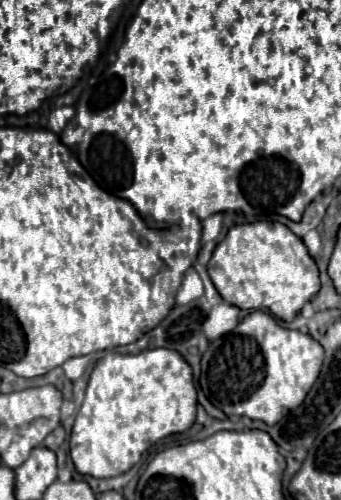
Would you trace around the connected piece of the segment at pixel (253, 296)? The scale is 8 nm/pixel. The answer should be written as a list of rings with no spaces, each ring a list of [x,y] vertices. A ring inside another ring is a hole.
[[[254,222],[254,224],[240,224],[230,228],[230,232],[216,246],[208,262],[208,274],[226,302],[238,306],[240,310],[258,310],[258,308],[270,310],[270,314],[274,314],[284,322],[294,320],[294,316],[302,310],[302,306],[310,302],[320,290],[318,268],[310,258],[304,242],[280,222]]]

